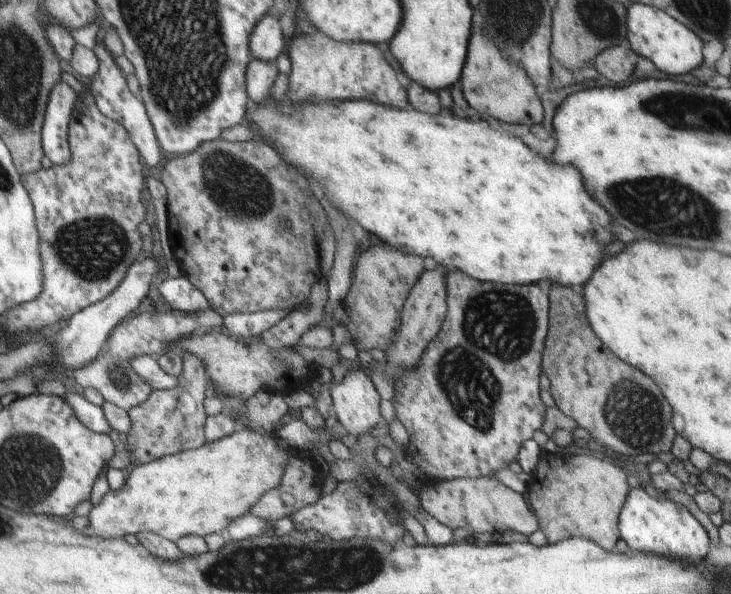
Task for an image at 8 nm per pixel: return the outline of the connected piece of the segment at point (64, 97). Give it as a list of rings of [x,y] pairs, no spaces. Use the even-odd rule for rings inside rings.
[[[66,84],[56,85],[47,105],[43,124],[43,148],[53,165],[71,162],[70,127],[78,106],[78,94]]]

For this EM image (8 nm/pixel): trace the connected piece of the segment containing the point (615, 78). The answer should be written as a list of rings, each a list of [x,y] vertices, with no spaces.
[[[626,44],[609,46],[603,48],[590,65],[609,82],[623,84],[633,72],[638,57]]]

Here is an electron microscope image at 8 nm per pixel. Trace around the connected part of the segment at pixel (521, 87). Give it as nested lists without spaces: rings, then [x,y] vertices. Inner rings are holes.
[[[481,26],[475,28],[471,34],[465,64],[460,72],[459,85],[465,102],[471,110],[483,116],[491,116],[501,122],[511,124],[539,125],[541,120],[541,106],[533,94],[533,82],[518,62],[507,58],[503,50],[495,48],[495,40],[487,40],[491,36]]]

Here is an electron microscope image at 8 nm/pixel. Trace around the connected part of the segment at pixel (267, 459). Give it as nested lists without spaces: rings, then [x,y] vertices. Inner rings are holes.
[[[242,428],[233,434],[207,442],[199,448],[167,455],[153,462],[130,467],[125,486],[121,490],[110,490],[100,501],[93,505],[88,514],[87,532],[103,538],[123,538],[134,534],[155,532],[169,540],[177,542],[180,538],[193,535],[226,533],[231,522],[249,514],[271,489],[283,486],[283,476],[291,462],[293,450],[277,442],[275,435],[259,434],[251,428]]]

